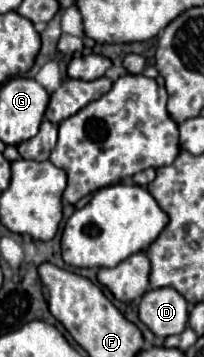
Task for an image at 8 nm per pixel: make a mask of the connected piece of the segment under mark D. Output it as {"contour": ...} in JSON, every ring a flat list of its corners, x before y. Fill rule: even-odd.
{"contour":[[174,288,148,290,138,306,140,320,160,338,184,332,188,324,188,302]]}

